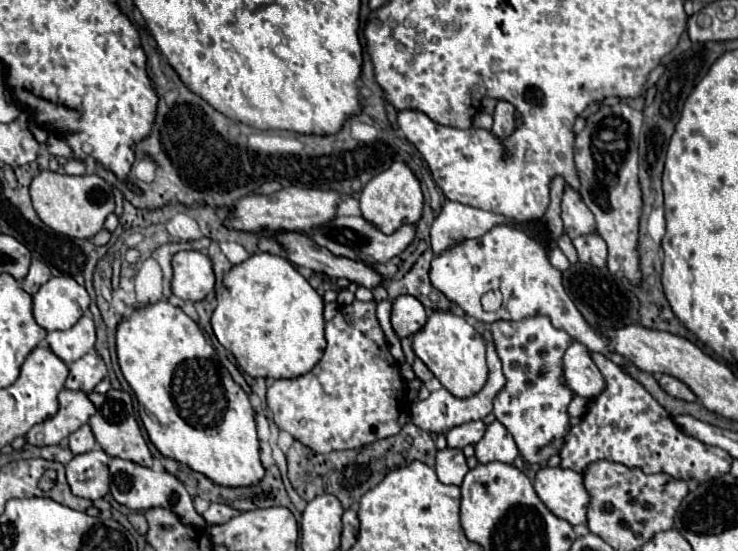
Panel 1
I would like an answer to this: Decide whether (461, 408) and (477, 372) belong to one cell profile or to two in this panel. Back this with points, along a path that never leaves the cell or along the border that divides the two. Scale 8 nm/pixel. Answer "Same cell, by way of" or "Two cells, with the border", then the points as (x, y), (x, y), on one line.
Two cells, with the border (443, 386), (449, 389), (450, 393), (454, 394), (454, 397), (459, 398), (471, 397), (479, 393), (479, 390), (486, 384), (489, 373), (487, 347)

